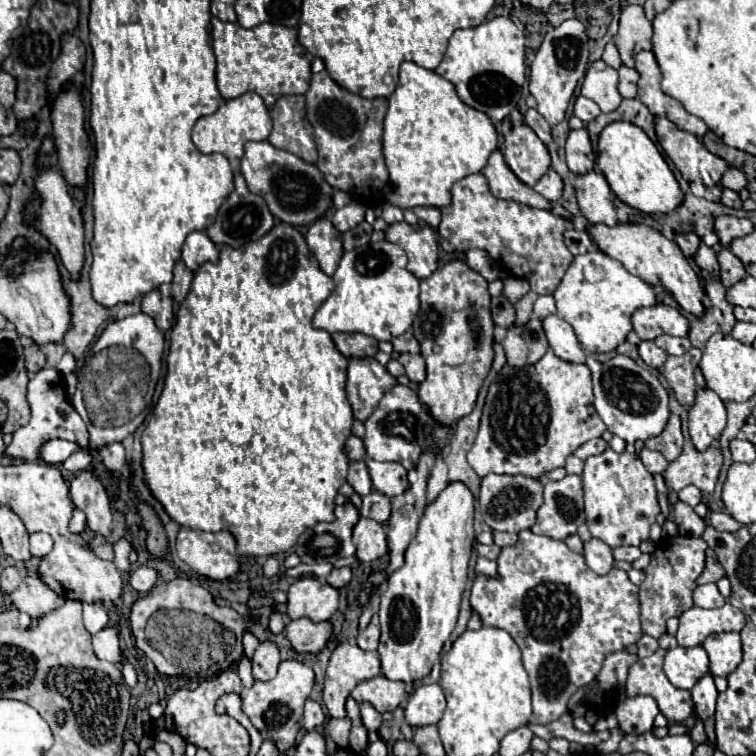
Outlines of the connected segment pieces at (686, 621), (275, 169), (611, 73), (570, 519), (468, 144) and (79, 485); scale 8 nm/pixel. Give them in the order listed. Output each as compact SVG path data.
M724 604L714 610L692 606L680 616L680 628L676 640L684 648L700 646L706 636L720 632L740 632L746 624L744 614L732 604Z
M246 142L244 150L240 170L248 182L248 190L262 196L278 220L292 226L302 226L312 224L328 212L334 190L318 166L308 164L286 150L274 148L270 142Z
M602 60L592 62L582 82L582 96L594 100L602 112L616 110L622 102L618 92L618 72Z
M568 474L558 482L548 480L544 484L544 502L536 512L536 524L530 530L554 540L566 540L576 534L578 526L584 522L582 478Z
M402 62L398 86L388 100L384 158L390 172L390 186L384 188L386 200L402 210L414 206L448 206L452 184L480 172L492 150L496 150L498 134L492 120L484 112L464 104L452 82L414 62Z
M78 472L70 482L70 498L76 508L80 508L88 518L88 528L96 534L108 536L112 530L112 510L110 498L102 482L90 472Z

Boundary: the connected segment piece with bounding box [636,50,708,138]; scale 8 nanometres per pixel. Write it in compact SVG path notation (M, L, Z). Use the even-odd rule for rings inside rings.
M642 50L636 54L636 70L640 74L638 98L654 116L664 116L672 120L680 130L686 130L698 138L706 134L708 126L700 118L688 114L676 98L670 98L660 90L662 72L650 50Z

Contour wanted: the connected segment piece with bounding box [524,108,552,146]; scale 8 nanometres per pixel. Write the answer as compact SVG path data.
M530 108L528 112L526 112L526 116L524 116L524 120L526 120L526 124L538 134L538 138L546 144L546 146L550 146L552 144L552 136L550 136L550 124L546 122L546 118L544 116L540 116L534 108Z

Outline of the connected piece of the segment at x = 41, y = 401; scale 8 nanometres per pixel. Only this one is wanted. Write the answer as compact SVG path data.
M42 368L36 376L32 376L32 380L28 384L28 402L32 408L32 418L30 418L28 426L22 426L20 430L14 432L12 444L6 448L8 456L18 458L18 460L36 462L40 458L40 446L44 446L44 442L54 440L54 438L76 442L82 450L88 450L92 456L98 454L98 450L92 450L88 446L88 428L86 428L84 420L80 418L80 414L68 402L66 390L64 390L64 378L56 370Z

